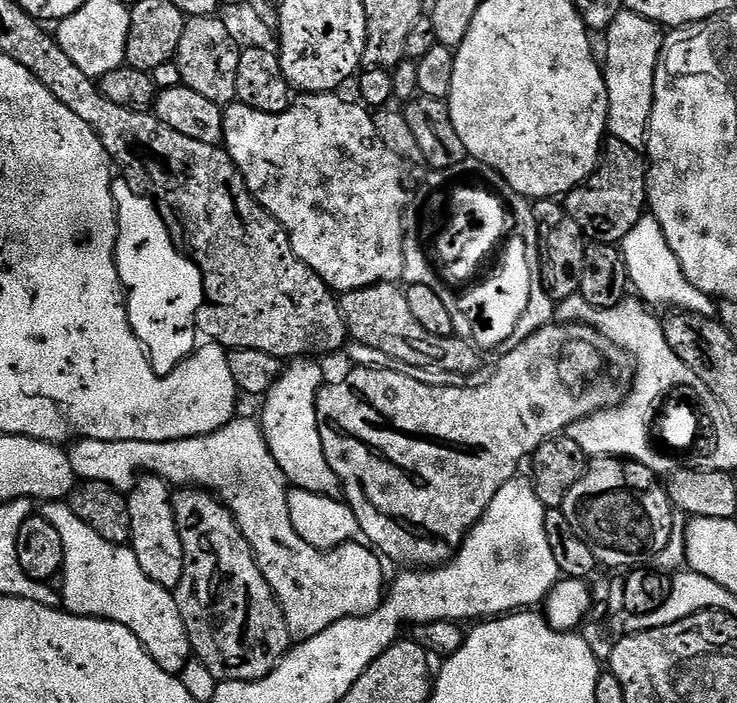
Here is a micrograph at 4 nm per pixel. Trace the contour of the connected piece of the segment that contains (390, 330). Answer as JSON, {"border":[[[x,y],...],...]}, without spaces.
{"border":[[[375,284],[343,293],[338,303],[349,337],[357,344],[370,346],[370,350],[378,350],[390,358],[398,358],[398,362],[406,362],[406,366],[426,366],[435,372],[449,372],[451,376],[465,378],[478,371],[481,353],[467,339],[459,340],[459,335],[439,336],[422,330],[404,293],[405,289],[396,284]]]}

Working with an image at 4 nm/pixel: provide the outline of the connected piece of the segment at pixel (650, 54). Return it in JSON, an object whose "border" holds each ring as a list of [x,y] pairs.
{"border":[[[625,10],[618,14],[618,18],[614,18],[614,22],[610,22],[606,36],[608,36],[608,45],[605,46],[604,52],[602,48],[602,67],[608,91],[608,136],[616,139],[620,143],[617,145],[625,149],[640,150],[645,147],[648,139],[648,123],[654,106],[654,78],[665,33],[661,25],[654,23],[650,18],[642,18],[642,14]]]}

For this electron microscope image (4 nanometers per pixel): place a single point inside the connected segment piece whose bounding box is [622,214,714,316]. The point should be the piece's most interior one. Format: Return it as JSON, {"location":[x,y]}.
{"location":[652,269]}

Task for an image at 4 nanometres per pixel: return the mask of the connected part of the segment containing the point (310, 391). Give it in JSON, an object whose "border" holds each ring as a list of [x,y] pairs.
{"border":[[[300,358],[281,371],[274,386],[263,397],[264,409],[258,415],[258,423],[274,462],[278,462],[281,474],[292,488],[310,490],[338,500],[342,496],[340,480],[334,470],[330,470],[330,462],[326,462],[326,450],[322,450],[322,438],[318,434],[316,399],[326,383],[326,377],[316,364],[319,363],[315,359]]]}

